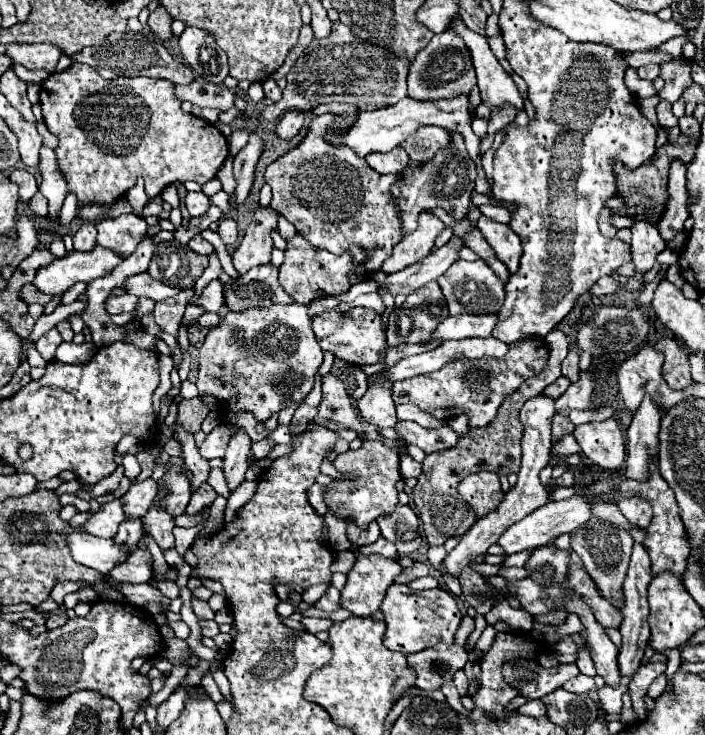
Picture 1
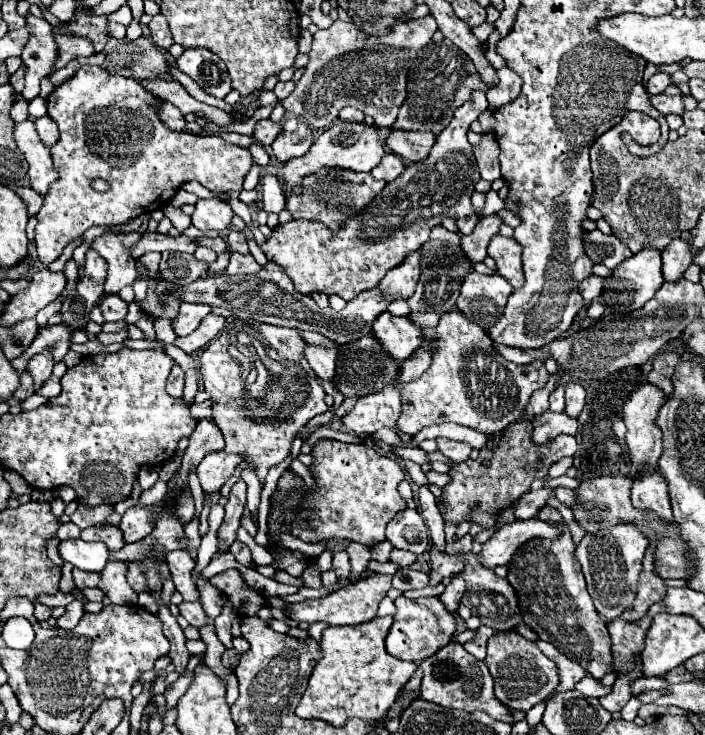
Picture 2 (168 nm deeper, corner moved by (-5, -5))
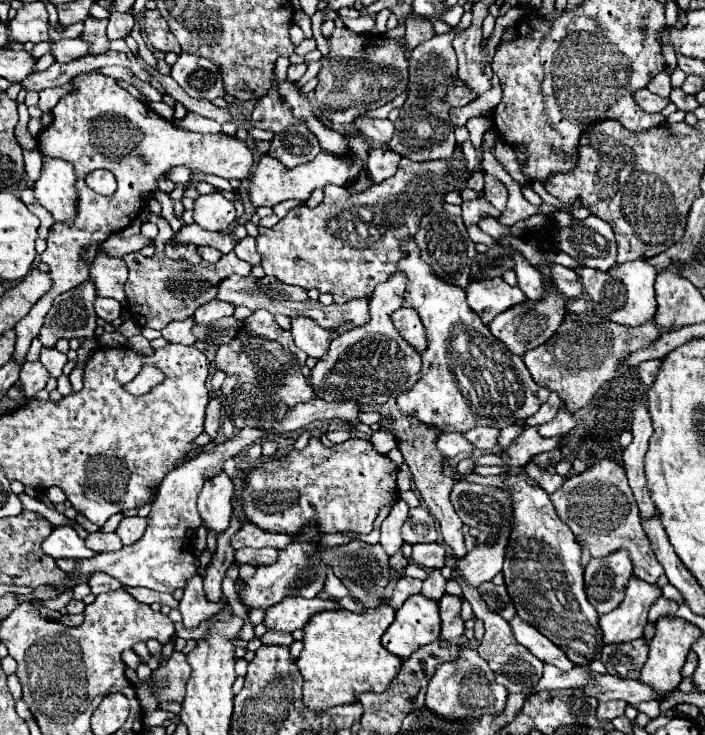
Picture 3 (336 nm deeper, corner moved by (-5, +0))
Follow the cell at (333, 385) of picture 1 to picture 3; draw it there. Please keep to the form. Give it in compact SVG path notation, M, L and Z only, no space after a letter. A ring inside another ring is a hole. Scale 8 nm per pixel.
M297 316L297 318L291 318L291 334L295 338L295 344L307 354L307 356L313 356L317 360L321 360L327 350L329 350L329 344L333 340L333 336L317 326L313 320L309 320L307 316Z

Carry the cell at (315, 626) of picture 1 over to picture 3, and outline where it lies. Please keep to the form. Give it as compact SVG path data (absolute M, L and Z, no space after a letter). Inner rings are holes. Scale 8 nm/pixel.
M269 630L263 638L261 638L263 644L285 644L289 646L293 642L293 636L287 634L287 632L279 632L279 630Z

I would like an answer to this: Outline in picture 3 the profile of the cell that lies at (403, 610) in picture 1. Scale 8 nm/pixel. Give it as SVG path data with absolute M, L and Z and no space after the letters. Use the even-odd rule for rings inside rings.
M413 594L395 612L393 624L381 644L395 656L409 658L417 648L441 638L439 604L423 594Z

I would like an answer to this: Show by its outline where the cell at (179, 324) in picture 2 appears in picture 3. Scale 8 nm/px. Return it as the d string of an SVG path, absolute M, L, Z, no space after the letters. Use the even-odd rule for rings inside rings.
M193 316L179 320L179 322L171 322L167 328L161 330L161 334L169 340L169 342L179 342L179 344L195 344L195 336L193 336L193 326L195 320Z

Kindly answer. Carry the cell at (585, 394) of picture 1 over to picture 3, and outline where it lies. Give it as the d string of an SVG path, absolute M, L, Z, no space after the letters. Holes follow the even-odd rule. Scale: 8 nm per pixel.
M527 426L513 442L511 446L503 452L503 462L509 466L525 466L531 456L541 454L541 452L549 452L555 446L559 446L561 436L553 436L553 438L543 438L539 434L537 426Z

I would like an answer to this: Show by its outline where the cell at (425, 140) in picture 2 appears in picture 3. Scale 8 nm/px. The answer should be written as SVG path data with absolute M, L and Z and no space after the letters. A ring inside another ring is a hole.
M357 118L355 128L379 144L389 144L393 138L393 122L391 120L377 120L377 118Z

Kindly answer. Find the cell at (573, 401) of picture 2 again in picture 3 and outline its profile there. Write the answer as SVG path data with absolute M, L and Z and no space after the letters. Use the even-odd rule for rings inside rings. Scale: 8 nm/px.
M561 406L559 412L557 412L557 416L555 416L549 424L539 426L539 432L541 432L541 436L563 436L563 434L567 434L575 424L577 424L577 422L575 422L573 412L569 412L567 406Z

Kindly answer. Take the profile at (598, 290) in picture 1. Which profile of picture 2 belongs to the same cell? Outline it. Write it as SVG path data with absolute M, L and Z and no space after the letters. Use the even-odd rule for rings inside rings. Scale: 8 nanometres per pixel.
M591 275L589 279L581 281L579 289L581 289L581 297L585 299L585 303L589 303L589 301L593 301L593 299L601 297L601 291L603 291L603 281L601 281L601 277Z

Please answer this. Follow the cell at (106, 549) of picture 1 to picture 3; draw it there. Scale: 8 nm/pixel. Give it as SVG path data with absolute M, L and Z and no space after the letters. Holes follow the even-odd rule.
M71 526L53 528L51 536L43 542L43 552L53 558L73 558L73 560L85 560L97 556L97 552L87 548Z

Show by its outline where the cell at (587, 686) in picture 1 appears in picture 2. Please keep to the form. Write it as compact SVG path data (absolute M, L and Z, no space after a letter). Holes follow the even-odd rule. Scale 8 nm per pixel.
M537 639L535 645L537 645L551 661L555 661L557 673L559 673L559 681L561 681L559 687L557 687L559 691L569 691L569 689L573 689L573 685L587 675L587 671L585 671L581 665L577 665L577 661L571 661L569 657L565 657L565 655L563 655L561 651L557 651L551 643L545 643L545 641Z

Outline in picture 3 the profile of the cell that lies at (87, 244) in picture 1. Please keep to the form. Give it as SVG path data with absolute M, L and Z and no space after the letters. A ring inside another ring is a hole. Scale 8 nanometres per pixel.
M91 278L81 282L77 288L57 296L39 332L43 346L51 348L59 338L93 338L97 326L97 314L93 306L95 298L97 290Z

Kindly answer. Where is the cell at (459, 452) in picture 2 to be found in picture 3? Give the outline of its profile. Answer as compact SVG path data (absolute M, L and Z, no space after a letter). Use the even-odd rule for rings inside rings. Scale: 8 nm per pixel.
M473 428L463 432L463 438L469 440L469 444L475 446L477 450L491 450L497 444L497 436L499 430L495 428Z

